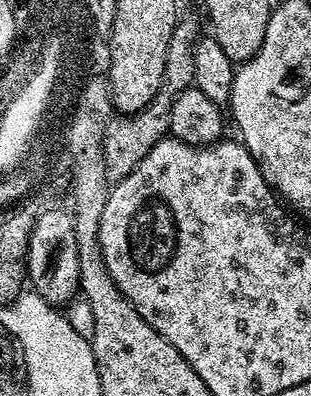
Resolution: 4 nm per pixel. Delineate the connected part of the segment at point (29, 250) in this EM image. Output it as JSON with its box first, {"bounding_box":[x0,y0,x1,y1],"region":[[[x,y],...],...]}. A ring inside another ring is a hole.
{"bounding_box":[23,210,81,305],"region":[[[68,210],[45,211],[33,223],[27,234],[27,246],[23,252],[27,279],[33,282],[32,290],[52,305],[69,303],[78,294],[81,285],[79,273],[79,245],[75,241],[73,216]]]}

